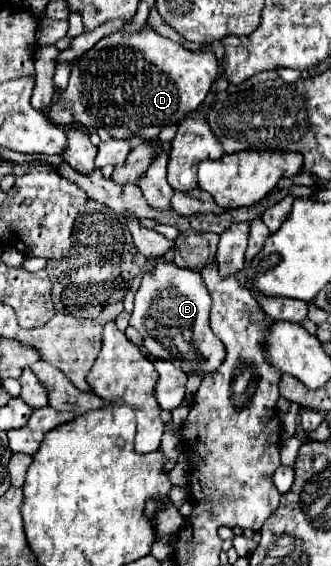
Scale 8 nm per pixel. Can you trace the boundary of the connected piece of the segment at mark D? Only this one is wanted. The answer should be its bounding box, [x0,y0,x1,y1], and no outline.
[48,28,220,140]

